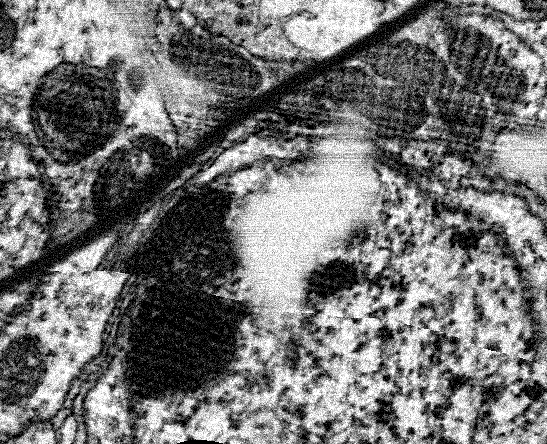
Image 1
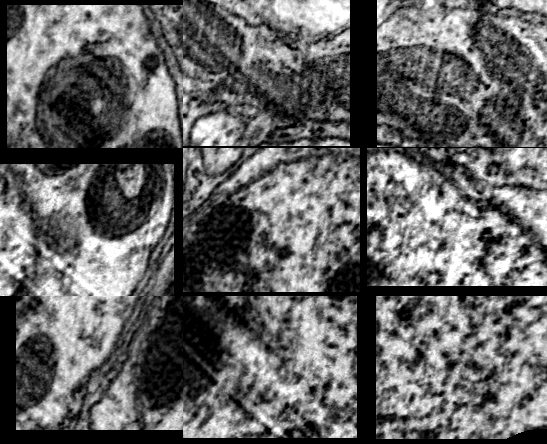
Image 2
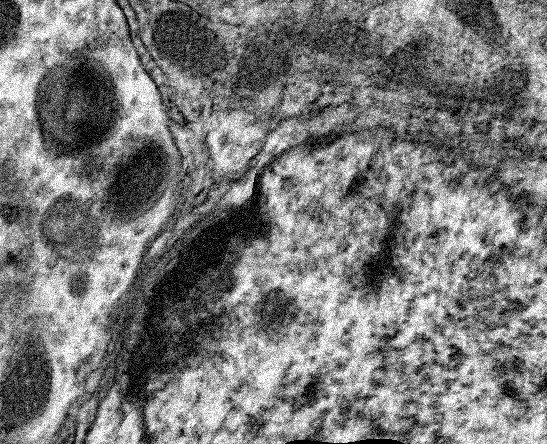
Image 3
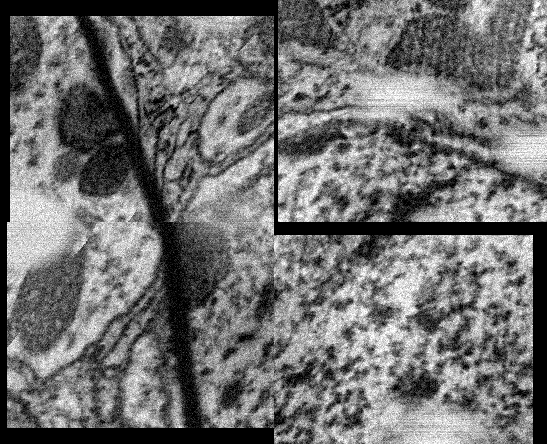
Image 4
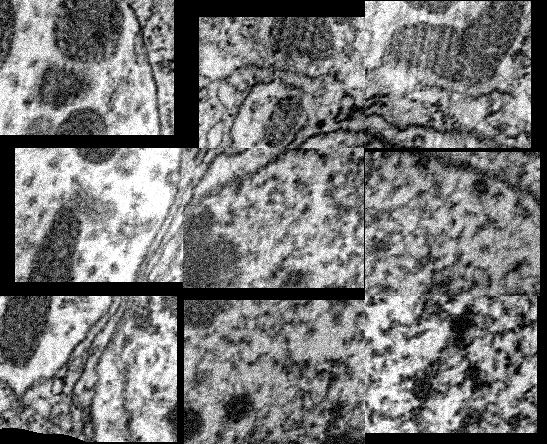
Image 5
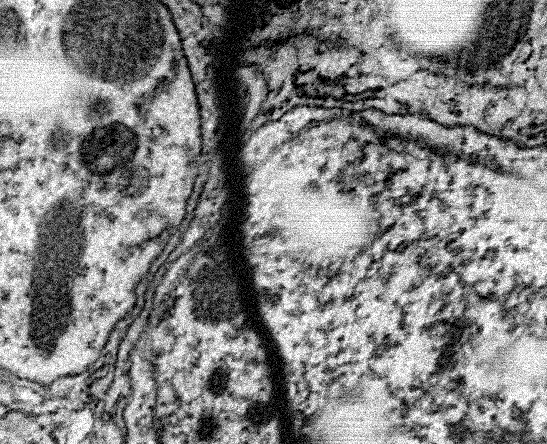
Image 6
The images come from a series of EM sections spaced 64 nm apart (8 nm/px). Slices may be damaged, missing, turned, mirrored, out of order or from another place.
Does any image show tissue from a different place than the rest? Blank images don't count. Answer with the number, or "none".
none

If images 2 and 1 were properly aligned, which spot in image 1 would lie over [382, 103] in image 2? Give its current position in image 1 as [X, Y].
[350, 91]

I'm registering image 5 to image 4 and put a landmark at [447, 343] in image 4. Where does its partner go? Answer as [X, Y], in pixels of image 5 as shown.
[454, 323]

